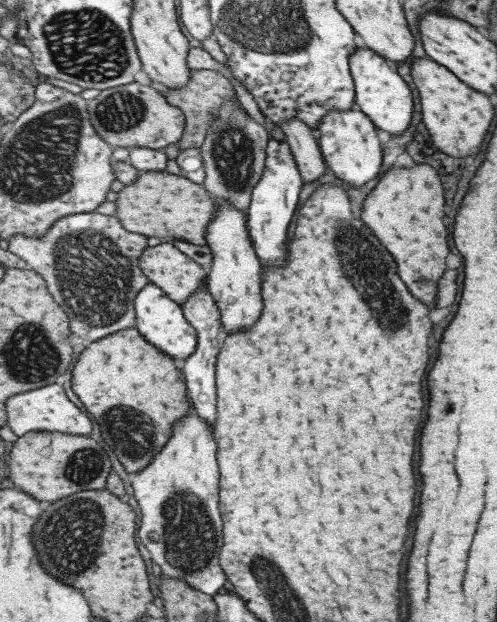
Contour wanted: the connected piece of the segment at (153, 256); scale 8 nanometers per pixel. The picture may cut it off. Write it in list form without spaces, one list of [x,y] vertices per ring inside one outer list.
[[[169,241],[146,246],[140,259],[141,271],[178,305],[205,283],[206,271],[193,259],[178,251]]]

